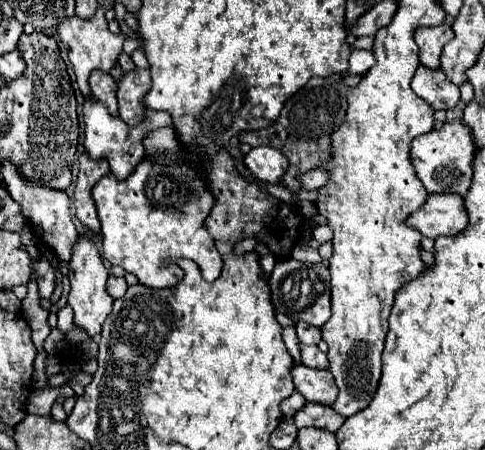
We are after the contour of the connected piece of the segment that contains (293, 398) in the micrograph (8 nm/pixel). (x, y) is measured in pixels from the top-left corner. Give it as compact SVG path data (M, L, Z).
M294 391L288 399L282 401L282 413L284 413L284 417L294 417L296 411L304 407L304 403L306 403L304 397L300 397L300 393Z

